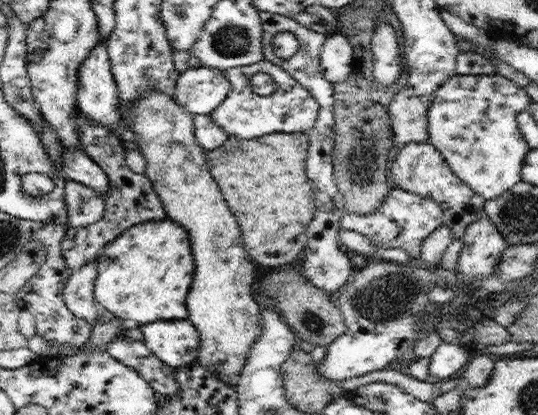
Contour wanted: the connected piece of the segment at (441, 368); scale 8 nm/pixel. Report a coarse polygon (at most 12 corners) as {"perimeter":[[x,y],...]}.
{"perimeter":[[442,342],[429,358],[430,378],[458,376],[468,363],[460,343]]}

